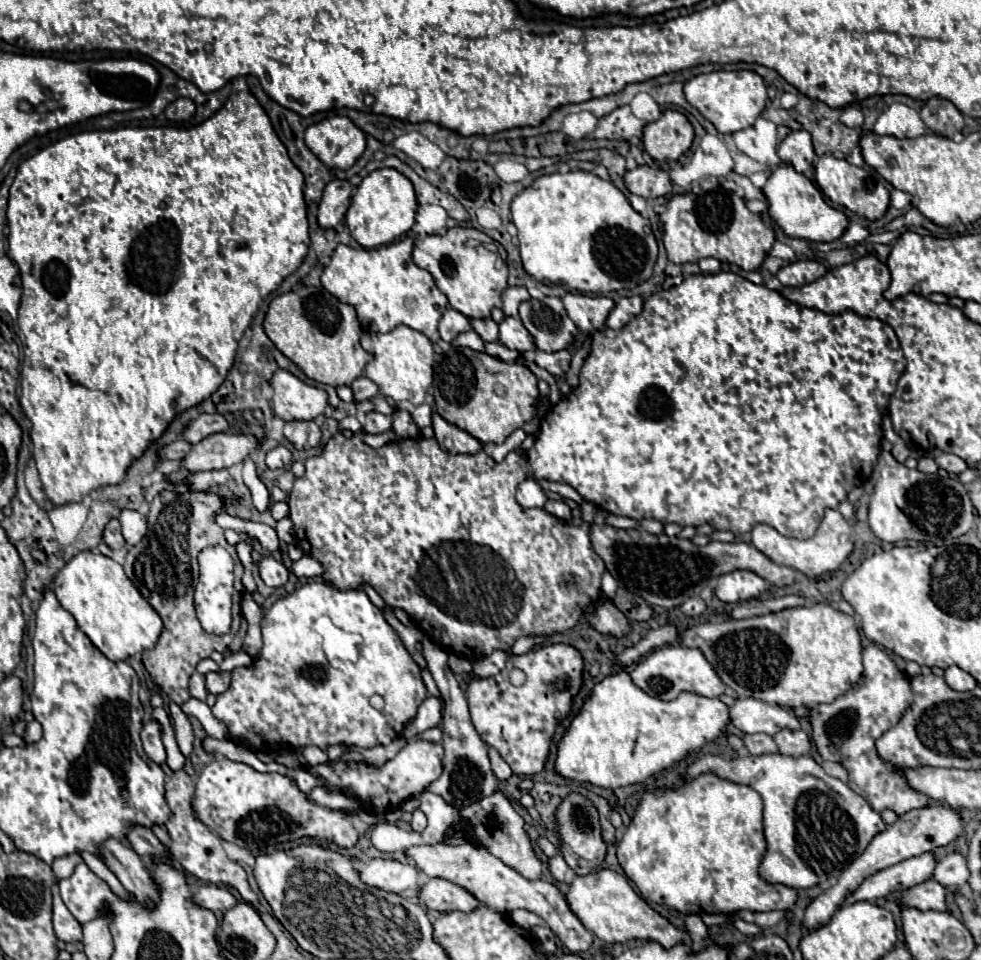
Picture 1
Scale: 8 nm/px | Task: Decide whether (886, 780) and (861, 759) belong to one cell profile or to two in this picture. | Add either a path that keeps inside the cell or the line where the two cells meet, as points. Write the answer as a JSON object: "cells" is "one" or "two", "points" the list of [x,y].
{"cells":"one","points":[[878,781]]}

